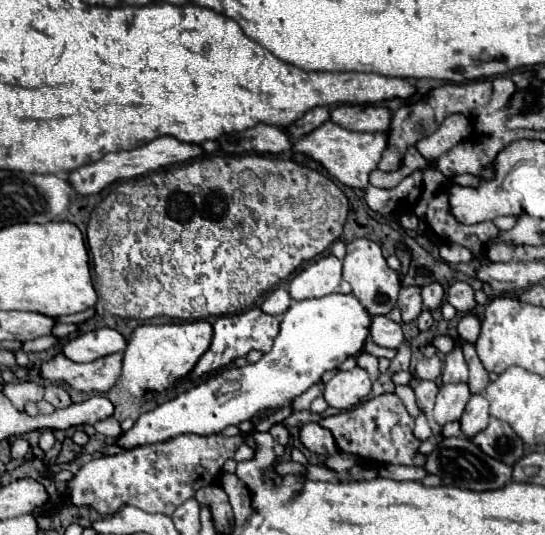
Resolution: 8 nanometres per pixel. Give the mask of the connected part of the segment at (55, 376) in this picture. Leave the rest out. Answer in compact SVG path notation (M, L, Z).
M115 352L89 364L77 364L57 354L49 362L41 364L41 378L51 382L65 382L71 388L87 394L105 394L113 388L121 376L123 354Z

